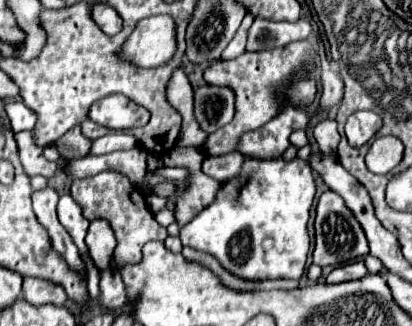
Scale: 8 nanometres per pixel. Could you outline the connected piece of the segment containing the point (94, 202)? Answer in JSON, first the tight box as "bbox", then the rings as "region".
{"bbox":[71,170,167,268],"region":[[[105,170],[95,178],[79,180],[71,184],[71,196],[75,202],[81,204],[83,214],[89,218],[107,218],[111,222],[111,228],[115,230],[117,248],[113,252],[113,264],[115,268],[123,268],[125,264],[137,264],[141,262],[141,248],[149,240],[165,240],[167,230],[157,224],[153,218],[153,212],[149,210],[143,194],[129,182],[129,178],[123,172]]]}

